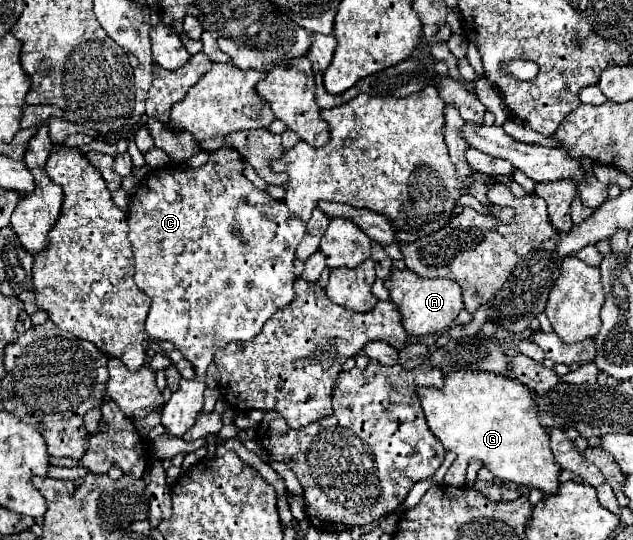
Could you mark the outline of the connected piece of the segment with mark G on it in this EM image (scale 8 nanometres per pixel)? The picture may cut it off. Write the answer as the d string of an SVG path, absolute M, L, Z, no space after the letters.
M459 370L455 374L445 376L443 388L417 388L417 392L421 398L421 406L423 406L429 430L441 440L441 444L447 452L457 454L453 466L445 474L447 484L463 486L465 484L465 468L467 468L469 460L477 458L501 482L513 482L517 486L539 488L545 494L557 492L557 488L559 488L557 476L559 476L561 468L555 464L555 458L549 450L549 434L537 420L537 404L535 404L533 394L527 386L523 386L521 382L517 382L513 378L497 376L491 372Z

